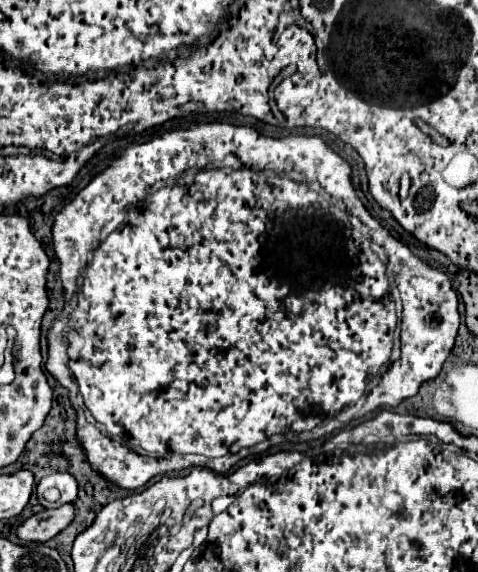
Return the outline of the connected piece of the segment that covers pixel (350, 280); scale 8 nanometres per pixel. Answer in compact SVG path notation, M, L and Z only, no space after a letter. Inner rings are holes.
M216 121L216 123L198 123L188 129L171 130L163 134L162 137L153 138L148 143L128 146L124 153L120 153L120 157L114 159L114 163L108 169L98 173L58 213L58 217L54 221L54 227L52 227L52 241L54 241L56 257L60 259L60 279L62 279L62 285L64 285L64 291L66 291L66 301L70 301L76 295L78 281L80 281L82 273L84 273L84 285L78 291L78 307L74 309L74 313L72 313L72 317L68 321L68 341L66 341L64 315L60 319L56 319L52 329L50 329L46 369L60 381L60 385L64 385L70 391L70 401L77 413L77 437L80 439L82 447L86 449L86 457L88 457L90 465L96 467L96 471L100 471L108 481L112 481L112 483L116 483L116 485L120 485L124 489L142 487L148 479L164 473L164 469L188 467L186 459L182 461L180 455L178 455L178 459L170 459L170 461L162 459L162 457L170 457L172 453L198 453L198 455L206 455L206 457L220 457L220 459L208 459L210 465L206 465L206 467L210 467L210 469L214 469L218 473L224 473L234 463L238 463L238 455L230 455L230 453L238 453L242 447L252 447L252 445L272 437L274 433L282 433L286 429L288 431L296 431L296 433L310 431L324 417L332 417L338 411L342 411L344 407L354 405L362 397L368 381L390 359L392 335L394 335L394 329L396 329L396 311L394 311L394 301L392 301L392 297L388 293L388 281L386 281L386 275L384 275L386 269L384 269L384 263L370 249L370 240L371 245L376 244L386 251L389 263L396 262L396 265L402 267L402 285L400 285L402 287L400 289L402 291L402 307L404 307L402 321L400 321L400 349L402 349L402 355L380 377L380 383L368 395L364 395L364 399L360 403L360 409L358 409L360 415L376 411L378 407L396 407L402 399L416 395L424 381L434 379L440 373L442 363L446 361L450 349L454 347L454 339L456 339L456 333L458 333L458 327L460 327L458 297L452 291L452 285L450 285L448 277L442 271L436 271L436 269L428 267L424 261L420 261L418 257L414 257L402 243L398 243L384 227L380 227L370 217L370 213L364 209L362 201L354 195L354 189L352 189L352 183L350 183L350 165L338 153L334 153L320 137L270 139L270 137L264 137L264 135L256 133L249 126L236 126L227 122L223 123L223 121ZM226 155L236 155L240 159L240 163L242 163L242 169L222 167L222 169L210 169L210 171L198 173L198 175L194 175L192 179L186 179L186 181L176 179L184 171L188 171L190 167L220 167L220 163L226 159ZM170 177L176 179L176 181L170 181L160 191L152 193L148 197L148 201L144 201L142 205L132 207L128 211L128 217L126 217L126 207L130 207L130 203L138 203L140 201L138 197L144 197L154 183L168 181ZM348 211L352 215L356 215L370 229L370 237L364 231L364 225L360 225ZM124 217L126 217L124 225L118 227L114 233L110 233L102 241L102 229L112 219L120 219L122 221ZM94 249L96 249L94 261L88 265L88 253L94 251ZM84 403L90 409L90 413L94 415L94 419L98 423L106 425L110 435L122 437L130 447L142 447L146 451L146 455L149 456L148 459L146 457L144 459L132 459L132 453L136 455L136 451L132 451L120 439L110 437L102 425L90 423L85 417Z

